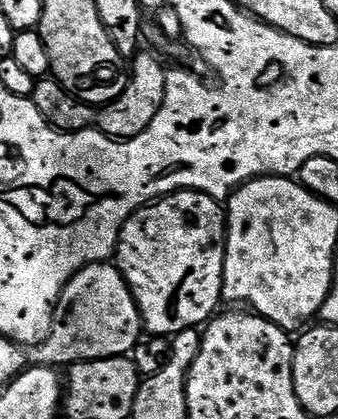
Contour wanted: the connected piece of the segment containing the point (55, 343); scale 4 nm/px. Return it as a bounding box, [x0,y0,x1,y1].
[32,262,142,368]

